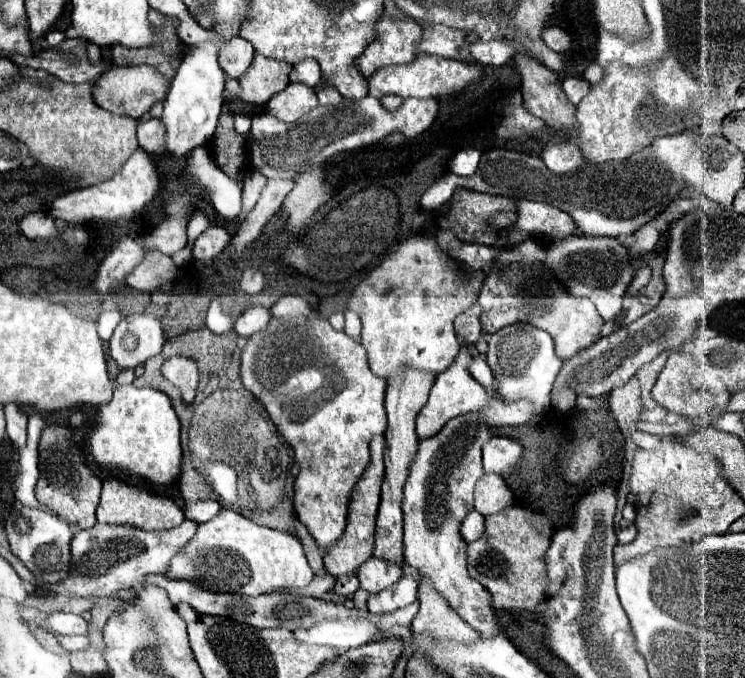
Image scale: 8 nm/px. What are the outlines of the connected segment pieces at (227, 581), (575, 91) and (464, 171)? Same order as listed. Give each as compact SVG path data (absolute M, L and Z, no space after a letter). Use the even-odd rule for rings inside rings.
M221 508L215 518L197 526L195 536L171 560L169 570L185 570L185 578L209 592L261 596L283 588L305 588L313 580L301 542L279 530L259 526L235 510Z
M567 78L563 82L563 92L567 96L567 100L577 106L581 102L581 98L589 92L589 82L587 80L581 80L581 78Z
M475 148L459 150L459 152L451 158L453 172L455 172L457 176L473 176L475 170L477 170L479 158L481 158L481 152L477 152Z

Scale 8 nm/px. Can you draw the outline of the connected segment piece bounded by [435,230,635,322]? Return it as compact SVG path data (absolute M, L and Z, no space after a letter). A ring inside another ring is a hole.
M439 230L435 232L439 246L451 254L453 258L469 264L471 268L479 270L489 266L493 260L497 264L511 264L511 262L543 262L549 266L549 270L567 286L567 290L573 296L585 296L589 298L599 316L605 322L617 322L617 318L621 318L623 314L623 298L627 294L627 288L635 276L635 268L631 262L631 254L629 248L625 244L621 244L617 238L593 238L593 236L569 236L563 240L557 240L549 246L541 246L535 240L527 240L515 248L491 248L491 246L481 246L481 244L463 244L459 242L449 230Z

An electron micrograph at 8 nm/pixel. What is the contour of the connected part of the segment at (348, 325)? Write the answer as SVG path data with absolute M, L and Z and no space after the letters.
M345 310L345 334L349 334L351 338L357 338L357 340L361 336L361 320L351 310Z

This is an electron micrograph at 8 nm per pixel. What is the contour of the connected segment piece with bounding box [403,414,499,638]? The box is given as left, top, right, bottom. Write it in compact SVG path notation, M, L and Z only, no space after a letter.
M465 414L465 416L457 416L457 418L449 420L447 426L439 434L419 442L417 454L409 466L407 482L403 486L403 494L405 494L403 496L403 516L405 516L403 556L405 556L405 562L411 568L417 568L421 574L429 576L431 582L435 584L435 588L449 600L453 610L485 638L491 638L499 632L497 618L493 614L489 592L479 582L469 578L469 574L467 574L467 554L465 554L467 544L459 536L459 524L461 524L463 516L473 508L475 482L483 476L481 446L489 438L491 438L491 434L489 434L489 428L483 424L481 414Z

